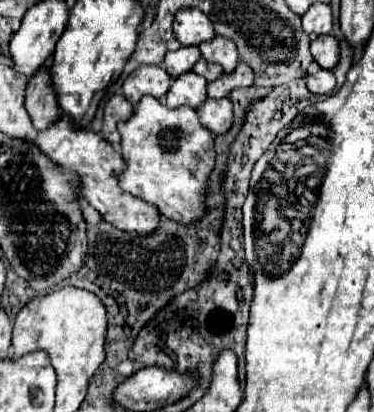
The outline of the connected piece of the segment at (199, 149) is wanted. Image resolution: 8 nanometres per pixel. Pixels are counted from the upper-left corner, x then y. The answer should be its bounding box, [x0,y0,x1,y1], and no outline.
[118,97,234,225]

